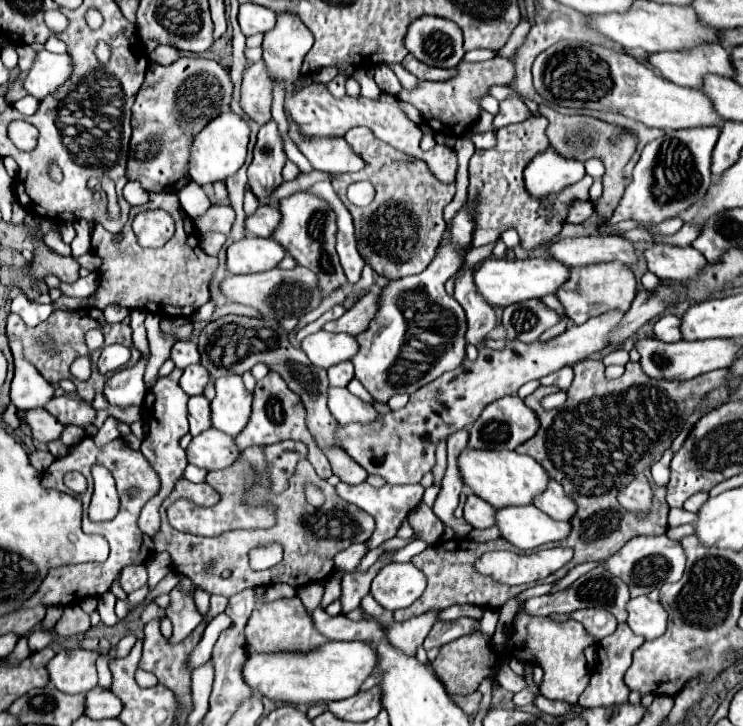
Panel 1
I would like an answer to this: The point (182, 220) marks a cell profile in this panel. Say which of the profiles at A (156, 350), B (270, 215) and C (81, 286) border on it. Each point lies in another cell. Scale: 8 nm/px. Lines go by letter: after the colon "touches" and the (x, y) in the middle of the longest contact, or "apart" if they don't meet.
A: touches (155, 313)
B: apart
C: touches (97, 284)

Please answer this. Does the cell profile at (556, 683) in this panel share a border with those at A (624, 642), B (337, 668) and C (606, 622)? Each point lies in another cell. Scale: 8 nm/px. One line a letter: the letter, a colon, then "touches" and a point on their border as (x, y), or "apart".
A: touches (586, 687)
B: apart
C: touches (574, 620)

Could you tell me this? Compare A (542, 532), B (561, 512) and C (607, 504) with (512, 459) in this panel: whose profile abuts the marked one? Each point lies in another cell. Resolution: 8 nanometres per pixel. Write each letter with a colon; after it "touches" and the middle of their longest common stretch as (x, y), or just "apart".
A: touches (514, 505)
B: touches (541, 492)
C: touches (535, 461)

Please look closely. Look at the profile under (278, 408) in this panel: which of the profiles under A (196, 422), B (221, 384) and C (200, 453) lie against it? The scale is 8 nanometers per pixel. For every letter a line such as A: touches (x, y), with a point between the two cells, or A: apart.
A: apart
B: touches (249, 418)
C: touches (236, 445)

